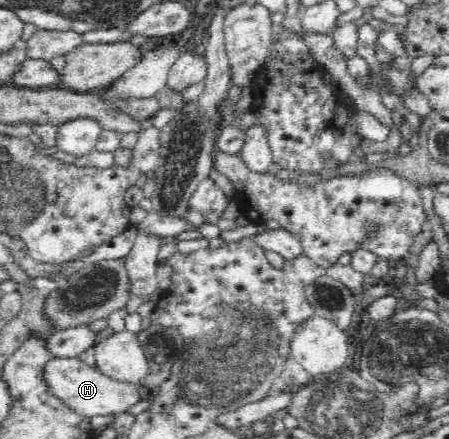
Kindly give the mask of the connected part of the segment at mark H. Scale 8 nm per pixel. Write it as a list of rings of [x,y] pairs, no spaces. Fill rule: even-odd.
[[[78,357],[50,358],[45,366],[45,383],[63,403],[86,417],[123,414],[141,400],[140,383],[114,379],[96,367],[85,364]]]

